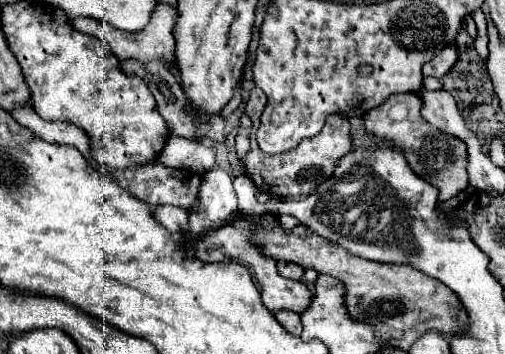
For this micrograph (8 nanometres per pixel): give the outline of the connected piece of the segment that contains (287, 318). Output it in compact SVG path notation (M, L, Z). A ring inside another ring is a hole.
M280 310L280 312L276 312L276 320L286 328L286 332L290 332L294 336L300 336L300 332L302 332L300 314L294 314L294 312L288 312L288 310Z

